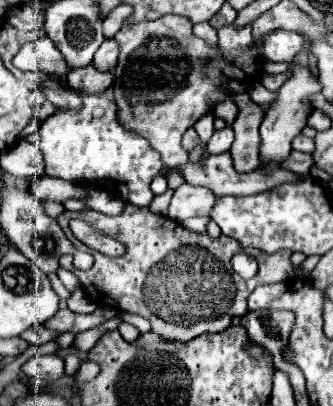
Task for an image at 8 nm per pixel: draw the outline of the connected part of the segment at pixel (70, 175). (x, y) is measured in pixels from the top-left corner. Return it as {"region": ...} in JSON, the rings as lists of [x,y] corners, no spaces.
{"region":[[[83,96],[83,106],[79,110],[57,110],[53,116],[49,116],[45,122],[41,122],[39,128],[41,134],[41,152],[45,156],[45,174],[57,176],[75,184],[87,184],[87,186],[103,186],[109,188],[109,182],[115,186],[115,192],[127,202],[135,206],[149,206],[153,200],[153,192],[149,188],[153,176],[157,176],[163,170],[161,156],[149,146],[149,142],[129,130],[123,128],[123,124],[117,118],[117,106],[115,102],[105,96]]]}

